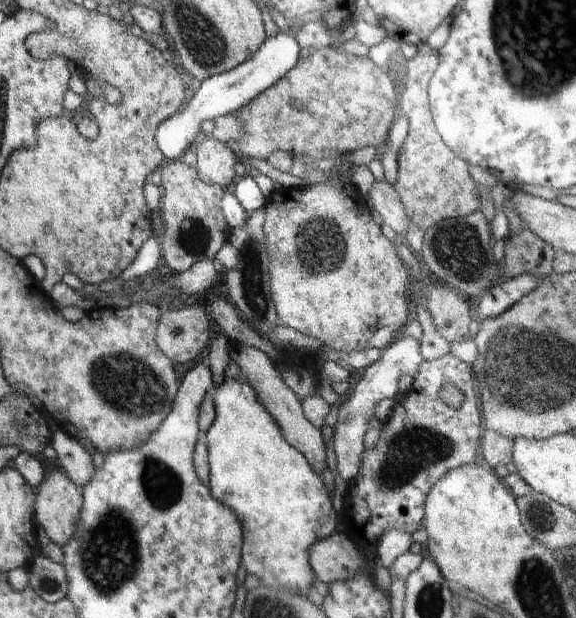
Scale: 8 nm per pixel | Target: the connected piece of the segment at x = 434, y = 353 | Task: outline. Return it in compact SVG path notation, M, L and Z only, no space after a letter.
M423 305L416 309L417 319L423 329L420 354L424 360L436 360L450 353L450 343L437 331L432 315Z

